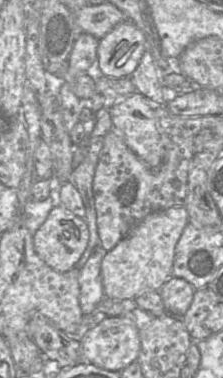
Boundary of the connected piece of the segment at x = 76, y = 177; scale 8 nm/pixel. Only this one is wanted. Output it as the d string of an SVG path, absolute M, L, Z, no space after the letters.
M87 155L79 166L73 169L70 180L68 181L68 183L71 183L76 187L80 195L83 197L86 208L84 219L90 232L88 245L75 266L78 269L81 269L84 266L89 256L95 251L97 246L100 246L101 244L97 231L95 201L93 194L93 179L97 163L98 155Z

